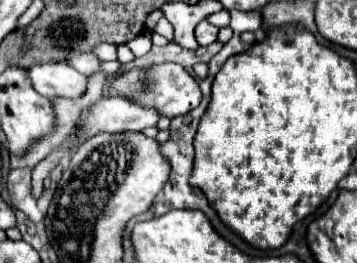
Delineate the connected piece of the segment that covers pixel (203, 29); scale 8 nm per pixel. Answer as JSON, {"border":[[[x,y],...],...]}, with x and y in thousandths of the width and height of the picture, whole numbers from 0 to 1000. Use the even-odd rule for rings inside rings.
{"border":[[[560,80],[549,95],[549,148],[566,179],[583,179],[588,163],[599,163],[611,148],[611,103],[577,87],[577,80]]]}

